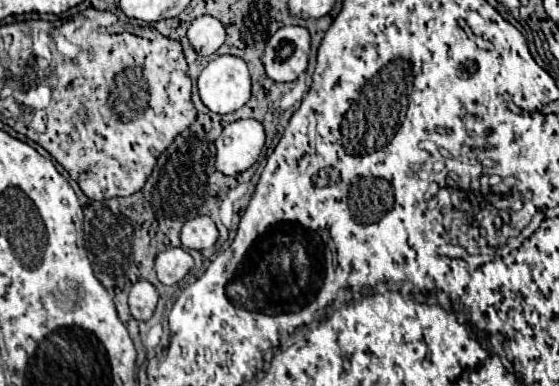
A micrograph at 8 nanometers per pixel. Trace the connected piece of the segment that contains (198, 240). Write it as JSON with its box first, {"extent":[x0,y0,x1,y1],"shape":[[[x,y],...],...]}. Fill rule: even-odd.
{"extent":[181,216,219,250],"shape":[[[197,216],[193,220],[187,220],[181,228],[181,246],[203,250],[211,248],[219,238],[219,232],[215,228],[215,222],[209,216]]]}

